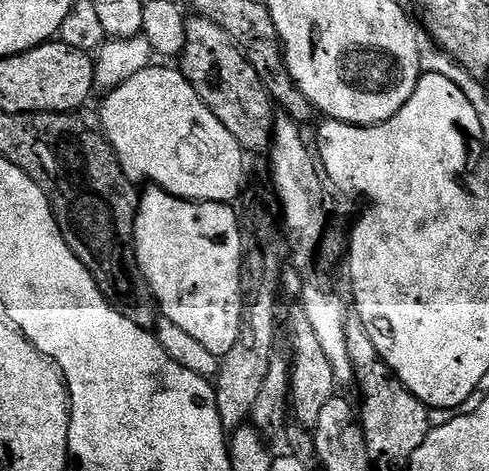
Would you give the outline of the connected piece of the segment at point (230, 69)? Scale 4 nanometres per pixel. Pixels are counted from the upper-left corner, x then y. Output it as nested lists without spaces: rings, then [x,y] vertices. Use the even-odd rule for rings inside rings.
[[[197,16],[187,17],[186,47],[180,55],[180,69],[182,75],[189,80],[192,88],[208,104],[208,108],[232,132],[243,151],[265,155],[274,140],[274,123],[276,121],[276,103],[270,93],[264,88],[260,76],[256,76],[256,68],[248,64],[242,55],[242,50],[216,24],[207,18]]]

